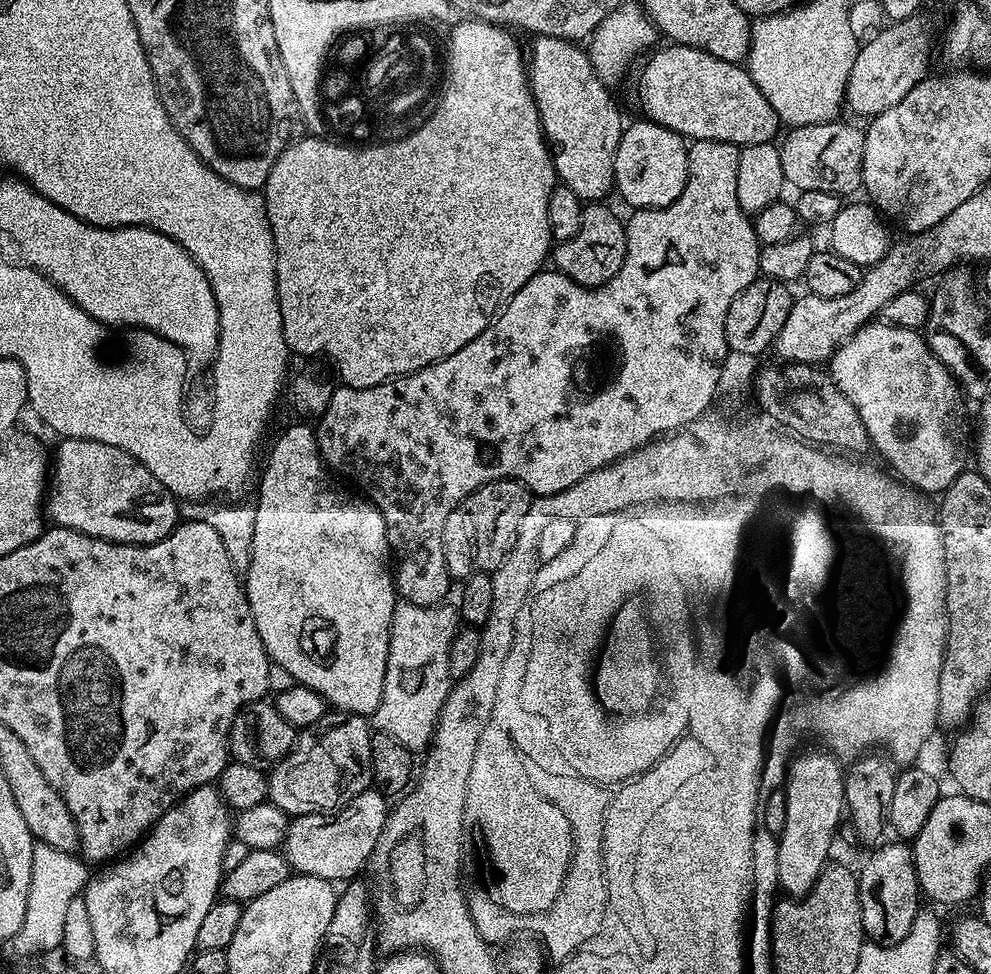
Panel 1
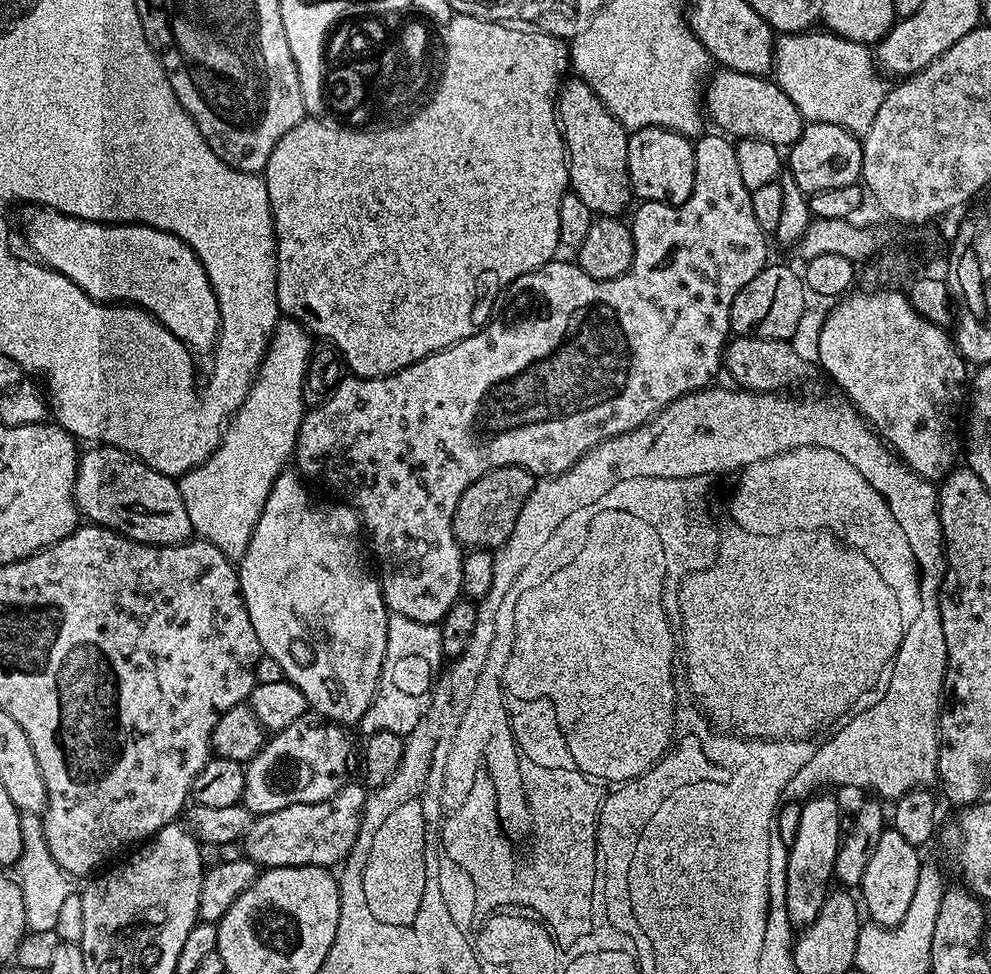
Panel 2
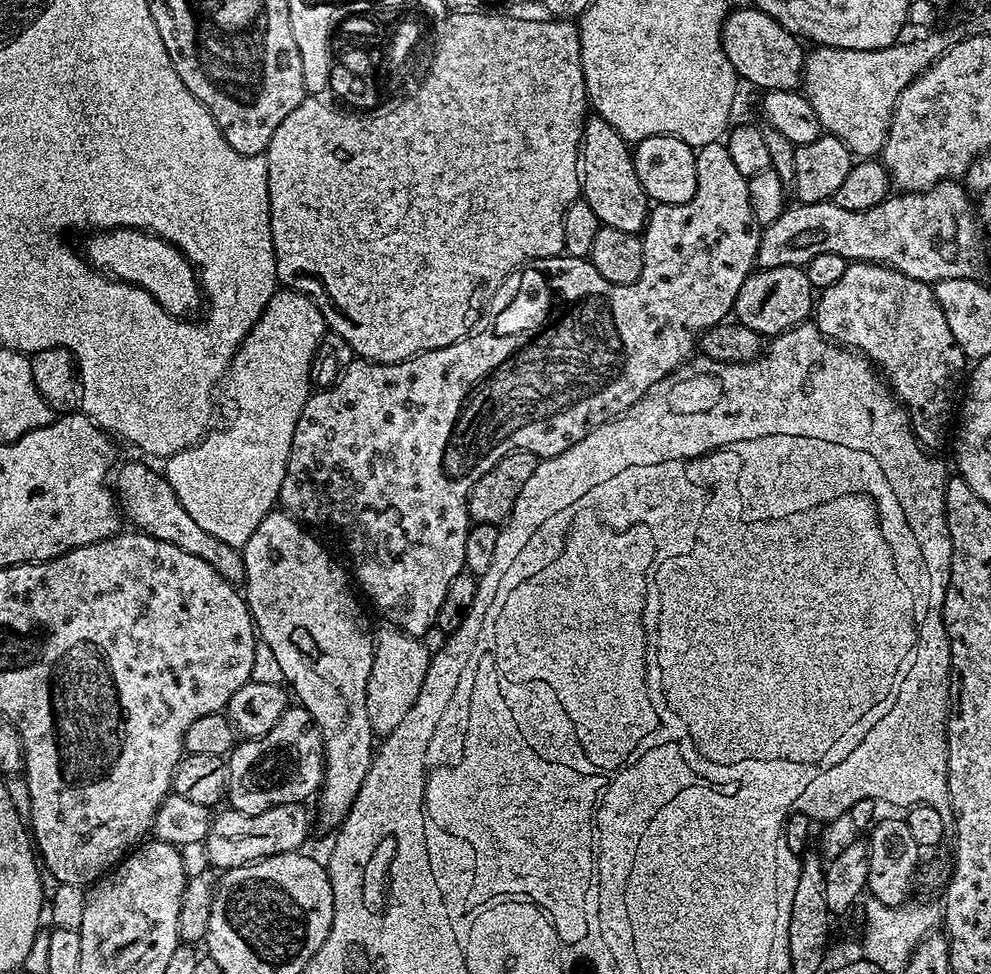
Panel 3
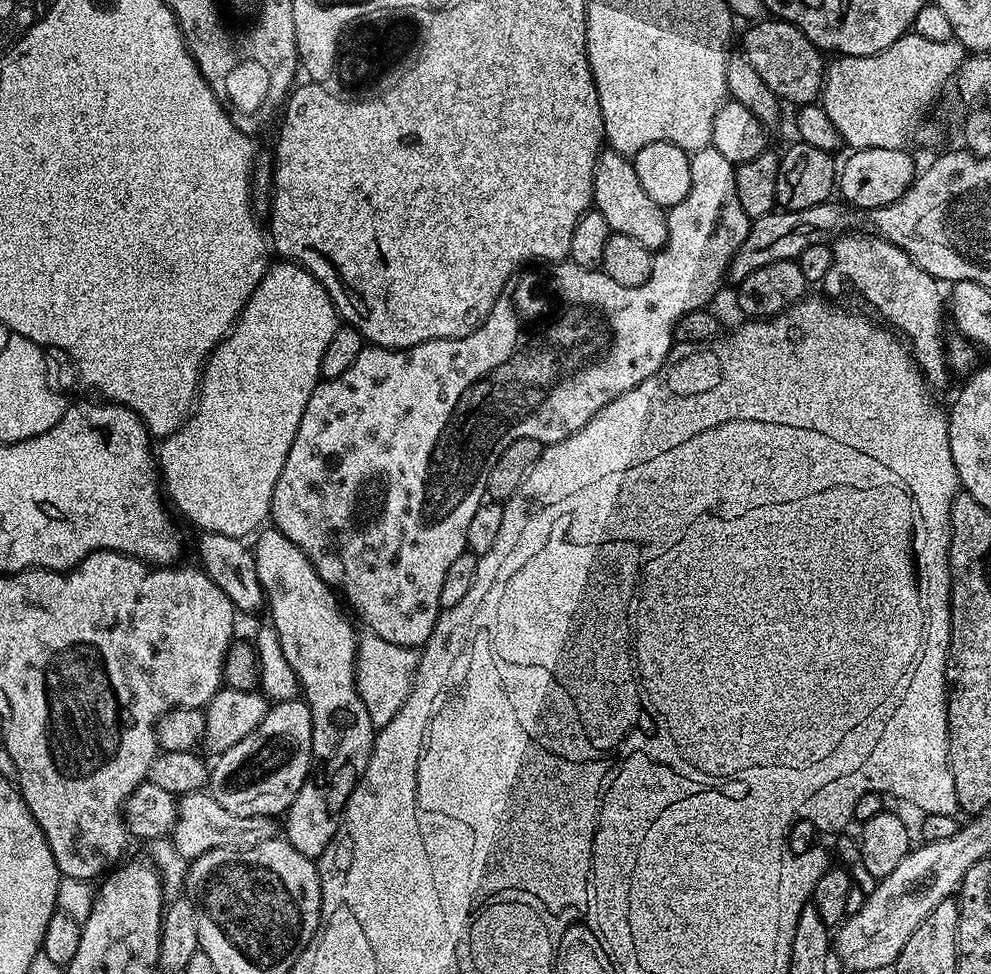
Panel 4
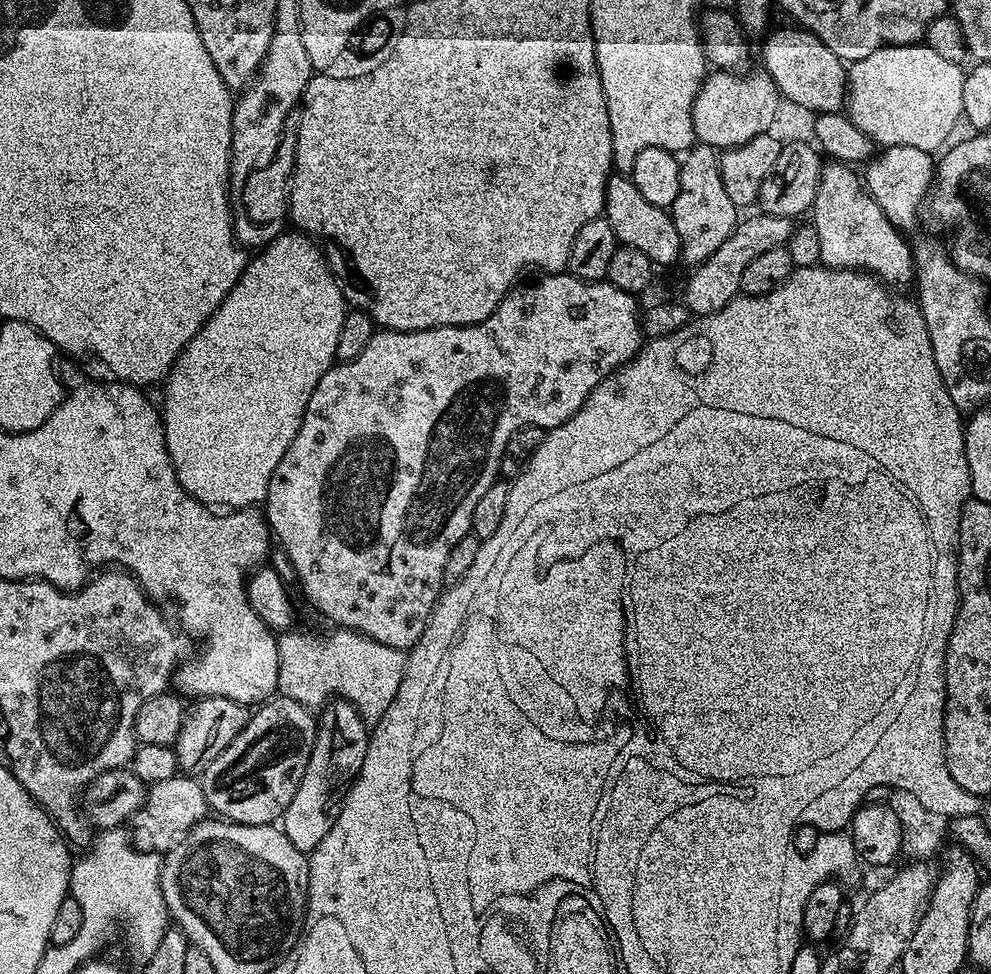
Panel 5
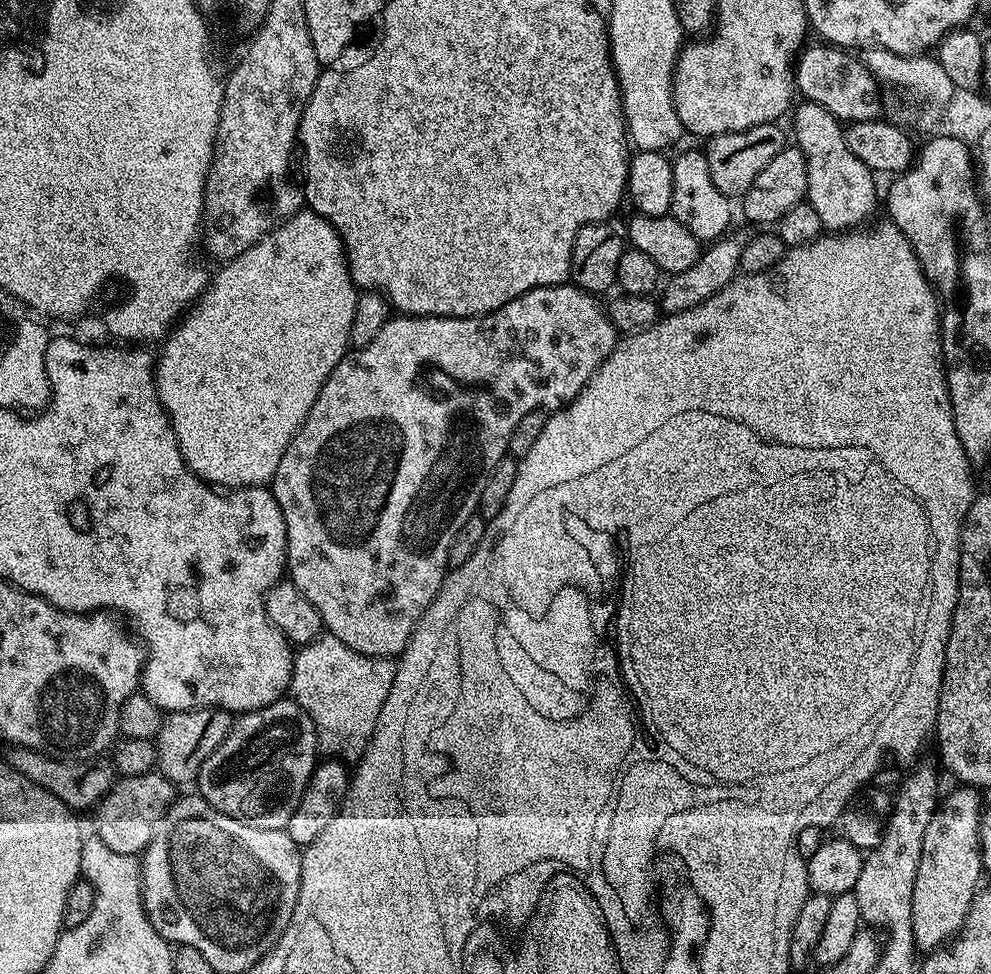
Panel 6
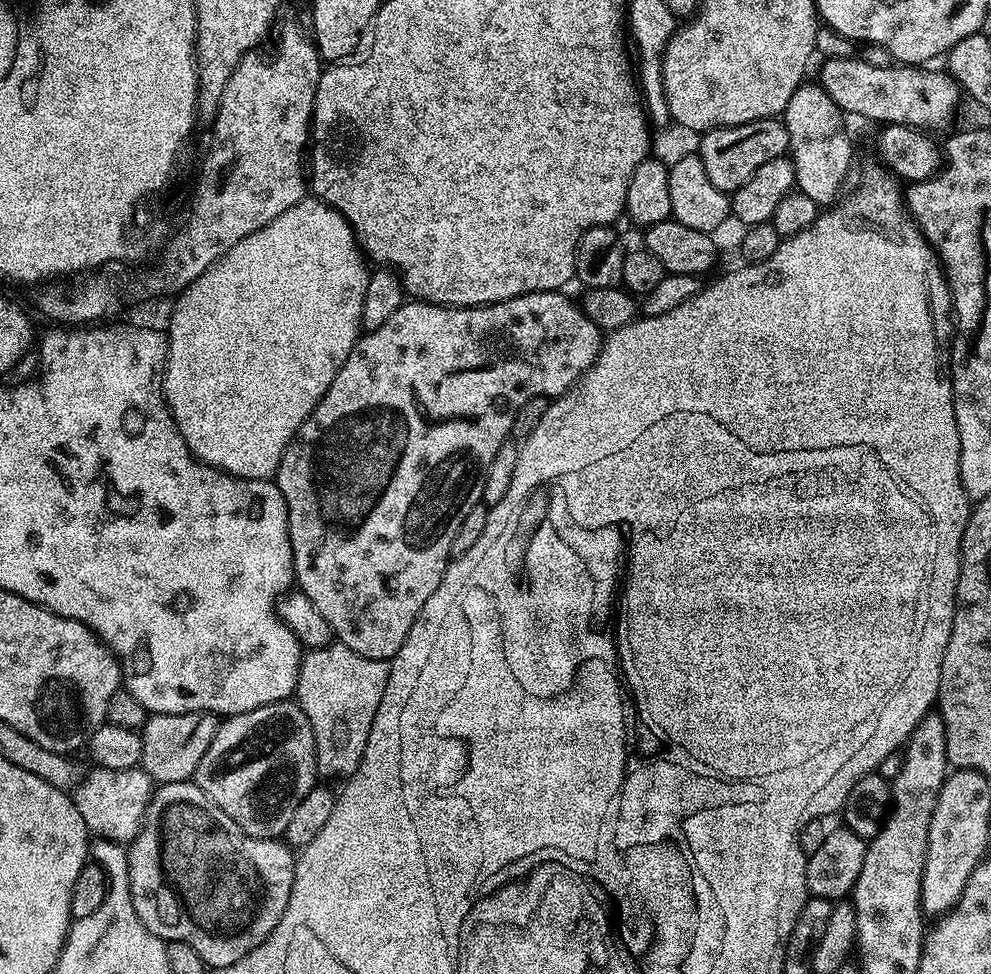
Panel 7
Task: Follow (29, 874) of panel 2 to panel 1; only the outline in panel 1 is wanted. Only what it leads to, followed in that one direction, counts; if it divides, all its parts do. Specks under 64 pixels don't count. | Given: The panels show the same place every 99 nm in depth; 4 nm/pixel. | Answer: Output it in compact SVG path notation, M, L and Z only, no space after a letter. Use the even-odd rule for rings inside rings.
M41 842L33 843L30 858L30 894L26 898L26 918L14 938L21 957L36 958L39 952L52 952L64 943L62 930L66 930L66 913L70 902L83 893L88 884L90 868L79 855L54 850Z

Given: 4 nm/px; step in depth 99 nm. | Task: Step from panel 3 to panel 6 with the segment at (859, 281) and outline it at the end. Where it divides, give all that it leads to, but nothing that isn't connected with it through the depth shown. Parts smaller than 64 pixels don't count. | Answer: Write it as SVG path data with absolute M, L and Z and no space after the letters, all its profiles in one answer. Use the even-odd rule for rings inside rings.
M804 100L795 105L791 116L795 147L800 148L806 158L806 203L814 206L829 233L859 229L865 223L863 220L876 208L877 177L858 162L858 158L854 158L850 146L846 146L844 141L845 125L830 114L826 106Z

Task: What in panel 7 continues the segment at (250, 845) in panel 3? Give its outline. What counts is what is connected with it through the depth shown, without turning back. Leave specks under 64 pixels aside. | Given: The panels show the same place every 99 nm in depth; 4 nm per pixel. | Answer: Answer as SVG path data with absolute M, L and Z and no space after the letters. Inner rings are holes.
M99 766L89 769L81 780L79 777L75 781L70 792L73 802L78 806L78 814L82 814L82 822L86 822L93 837L114 840L121 846L127 845L138 834L140 823L144 820L144 811L152 801L154 781L139 766L126 770L110 770Z

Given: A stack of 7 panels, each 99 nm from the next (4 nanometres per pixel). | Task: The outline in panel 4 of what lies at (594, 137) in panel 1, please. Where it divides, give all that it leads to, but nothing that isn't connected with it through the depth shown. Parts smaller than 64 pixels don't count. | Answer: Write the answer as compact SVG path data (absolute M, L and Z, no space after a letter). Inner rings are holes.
M611 150L601 151L594 170L592 203L595 211L606 218L612 233L626 234L626 238L634 238L654 254L664 247L668 237L665 209L660 208L658 202L652 201L646 195L646 190L642 190L642 182L638 182L638 174L634 174L634 166L629 157Z

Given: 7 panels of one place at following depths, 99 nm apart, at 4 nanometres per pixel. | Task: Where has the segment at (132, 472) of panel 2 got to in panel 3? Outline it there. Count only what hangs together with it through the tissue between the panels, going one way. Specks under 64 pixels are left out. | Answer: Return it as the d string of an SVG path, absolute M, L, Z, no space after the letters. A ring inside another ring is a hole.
M144 464L119 465L114 476L114 495L118 501L118 507L125 517L132 519L133 529L145 532L156 540L170 542L178 546L178 550L186 550L186 554L195 554L202 558L202 562L210 562L226 582L237 586L244 582L244 558L241 549L234 546L226 546L214 534L206 534L186 510L182 510L182 502L178 502L178 494L170 486L170 482L159 471L147 468ZM117 475L117 476L116 476ZM116 480L116 484L115 484Z

